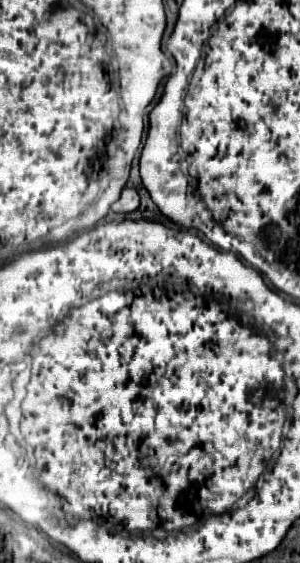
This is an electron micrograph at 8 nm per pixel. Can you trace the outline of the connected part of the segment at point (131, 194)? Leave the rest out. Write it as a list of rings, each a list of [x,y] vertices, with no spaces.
[[[125,187],[121,191],[121,197],[113,203],[113,211],[117,213],[131,213],[137,207],[139,207],[139,195],[135,189],[129,189],[129,187]]]

